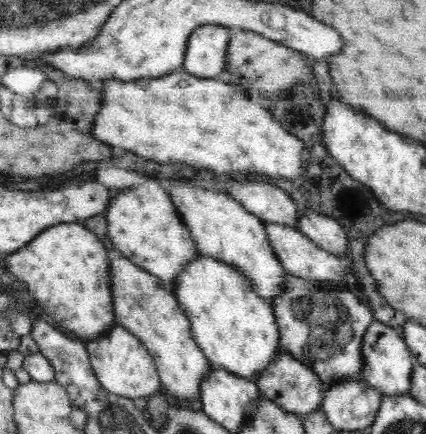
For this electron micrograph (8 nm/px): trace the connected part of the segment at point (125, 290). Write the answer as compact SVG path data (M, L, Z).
M112 252L110 260L111 294L115 321L132 332L146 346L155 361L164 393L173 395L181 405L192 407L192 399L201 399L199 387L209 361L195 342L190 320L179 307L175 294L160 286L160 278Z

